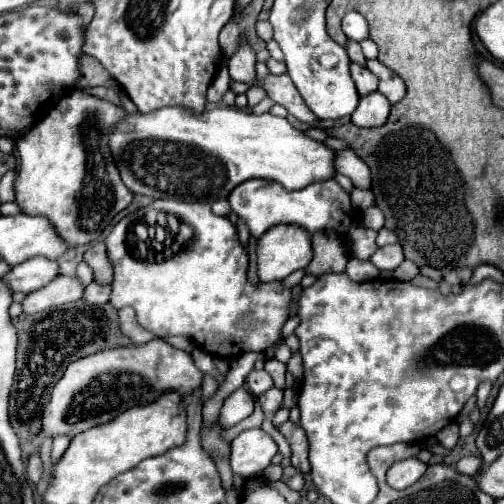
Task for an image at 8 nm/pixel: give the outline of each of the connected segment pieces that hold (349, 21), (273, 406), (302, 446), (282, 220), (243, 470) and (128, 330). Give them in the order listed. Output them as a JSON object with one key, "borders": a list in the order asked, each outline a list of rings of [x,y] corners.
{"borders":[[[[348,12],[342,18],[342,30],[354,42],[362,42],[362,40],[370,38],[370,34],[368,34],[368,22],[366,22],[366,18],[360,12]]],[[[270,388],[270,390],[266,390],[264,394],[260,394],[260,396],[256,398],[258,404],[262,406],[264,414],[274,414],[274,412],[278,410],[278,406],[280,406],[280,402],[282,402],[282,394],[284,394],[284,390],[280,390],[280,388]]],[[[290,420],[284,422],[280,428],[278,428],[284,438],[288,440],[290,448],[292,448],[292,466],[296,470],[300,470],[302,474],[310,472],[310,464],[308,464],[308,440],[306,440],[306,434],[300,426],[292,424]]],[[[333,178],[323,182],[314,182],[308,184],[306,190],[294,190],[288,192],[282,184],[276,184],[274,180],[246,180],[242,184],[238,184],[230,194],[228,194],[228,202],[230,208],[246,220],[250,234],[252,236],[262,236],[270,226],[274,224],[298,224],[302,228],[306,228],[310,234],[318,232],[318,230],[333,231],[340,236],[350,236],[350,252],[352,256],[360,258],[360,260],[368,260],[374,252],[376,252],[377,232],[364,228],[360,222],[349,219],[356,219],[356,213],[359,211],[353,208],[350,196],[340,188],[340,184],[336,184]]],[[[262,428],[244,430],[232,440],[230,454],[232,472],[242,478],[258,474],[270,466],[272,456],[276,452],[278,452],[276,442]]],[[[120,308],[118,310],[118,316],[120,316],[120,330],[130,338],[134,340],[134,344],[146,344],[150,340],[156,338],[156,334],[144,330],[138,322],[136,322],[136,314],[134,314],[134,308]]]]}

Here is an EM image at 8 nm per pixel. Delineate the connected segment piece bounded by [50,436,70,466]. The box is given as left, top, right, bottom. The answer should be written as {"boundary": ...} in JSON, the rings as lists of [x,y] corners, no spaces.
{"boundary":[[[56,436],[56,438],[54,438],[54,442],[52,442],[52,454],[50,454],[52,466],[60,460],[60,454],[66,452],[68,444],[70,444],[70,438],[66,438],[66,436]]]}

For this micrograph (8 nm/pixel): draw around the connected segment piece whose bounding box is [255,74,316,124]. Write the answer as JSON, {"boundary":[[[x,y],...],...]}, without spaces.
{"boundary":[[[269,74],[264,79],[263,85],[260,84],[258,78],[256,78],[255,84],[261,86],[276,104],[284,106],[298,120],[308,122],[308,124],[312,124],[316,120],[316,116],[312,116],[312,112],[304,104],[300,92],[296,90],[296,86],[292,84],[292,80],[290,80],[288,74],[279,76]]]}

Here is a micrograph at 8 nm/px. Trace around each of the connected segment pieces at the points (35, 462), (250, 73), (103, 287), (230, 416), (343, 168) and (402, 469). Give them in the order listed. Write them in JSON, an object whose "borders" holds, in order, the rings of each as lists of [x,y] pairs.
{"borders":[[[[32,454],[32,456],[28,458],[26,476],[28,476],[28,480],[30,480],[30,482],[38,484],[38,482],[42,480],[42,474],[44,474],[44,464],[42,464],[42,460],[40,460],[40,456],[38,456],[38,454]]],[[[242,38],[242,40],[238,42],[238,50],[234,52],[234,56],[232,56],[230,62],[228,62],[228,70],[230,70],[232,80],[252,84],[254,78],[256,78],[254,64],[256,64],[256,52],[254,52],[254,48],[250,46],[250,42]]],[[[92,282],[86,286],[86,294],[84,294],[84,300],[88,304],[96,304],[96,306],[102,306],[110,300],[110,284],[98,284],[98,282]]],[[[238,388],[224,400],[224,406],[220,410],[220,424],[224,428],[230,428],[240,420],[248,418],[252,410],[254,410],[254,396],[248,390]]],[[[350,148],[336,152],[336,170],[348,176],[356,188],[370,190],[370,168]]],[[[406,458],[406,460],[394,462],[390,466],[386,478],[388,478],[388,484],[394,490],[404,490],[404,488],[412,486],[426,472],[426,468],[428,468],[428,464],[424,464],[422,460],[418,460],[418,458]]]]}

